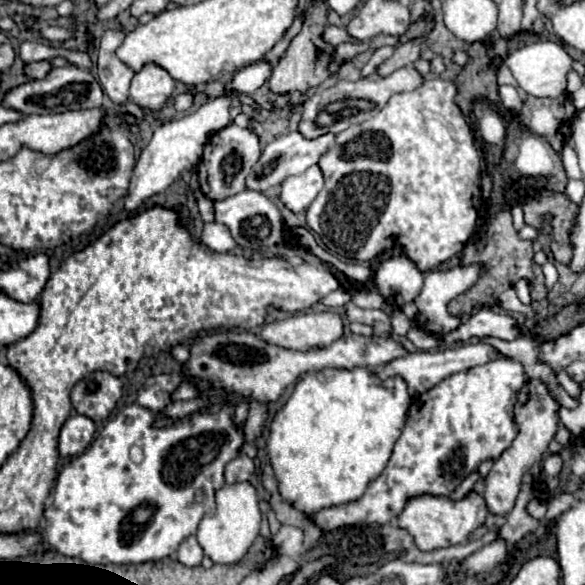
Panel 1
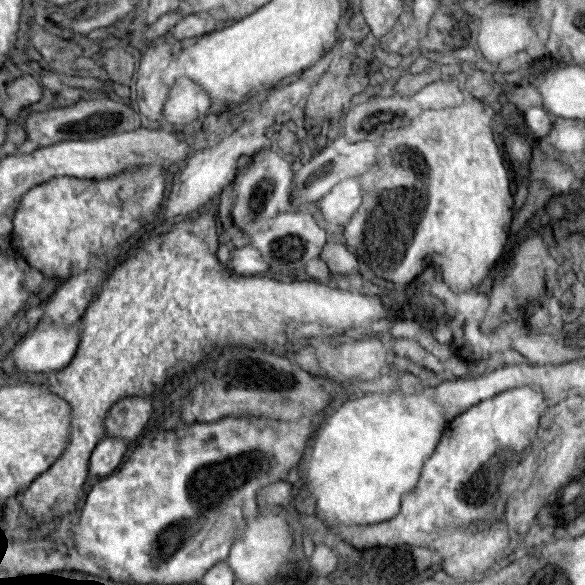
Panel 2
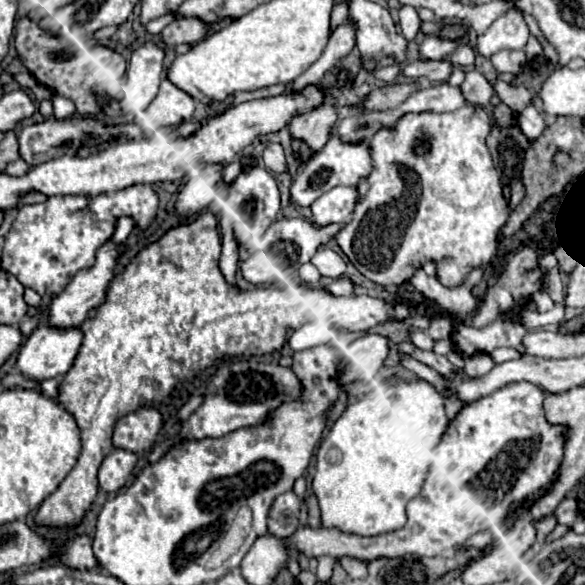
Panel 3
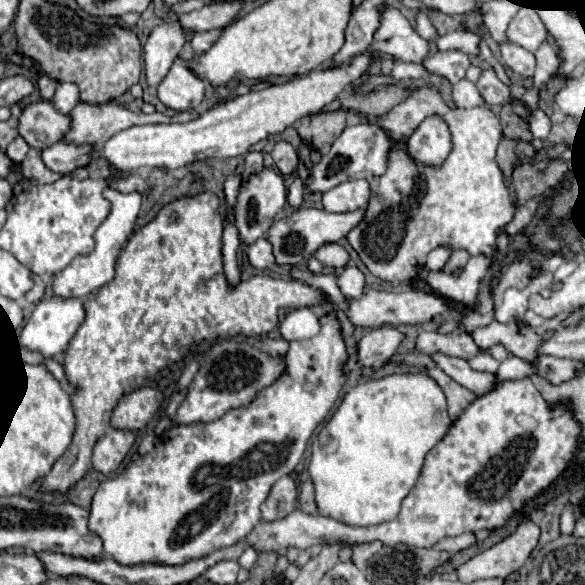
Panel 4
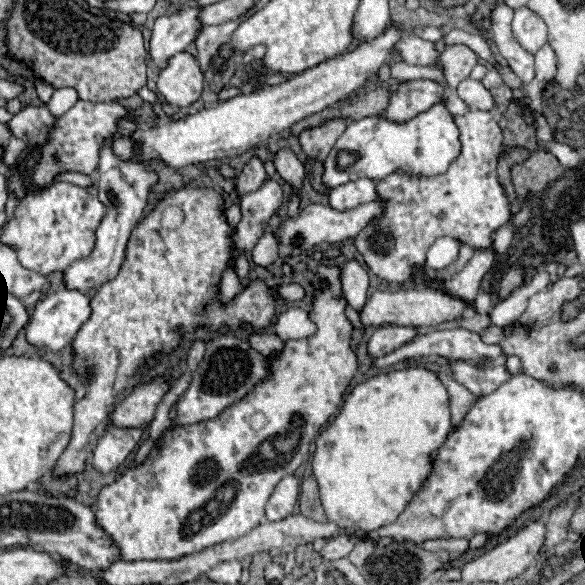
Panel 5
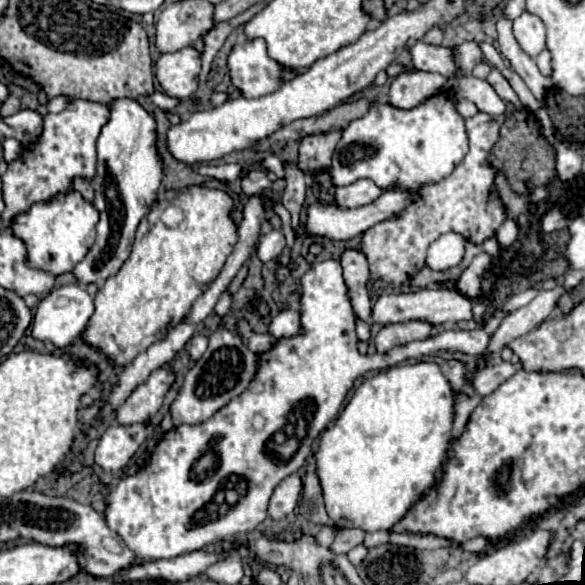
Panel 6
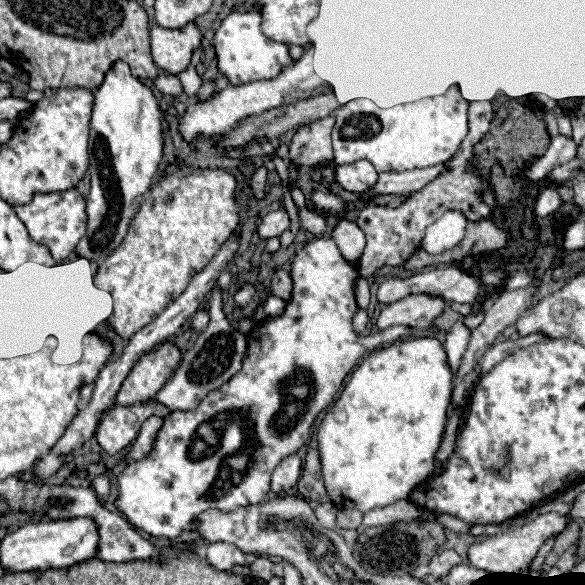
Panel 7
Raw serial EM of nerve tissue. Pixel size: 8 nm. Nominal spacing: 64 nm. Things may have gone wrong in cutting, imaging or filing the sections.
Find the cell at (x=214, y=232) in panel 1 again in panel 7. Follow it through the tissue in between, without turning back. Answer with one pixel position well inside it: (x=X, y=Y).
(x=273, y=224)

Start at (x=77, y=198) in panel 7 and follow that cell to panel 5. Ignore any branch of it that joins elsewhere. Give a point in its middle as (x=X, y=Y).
(x=52, y=227)

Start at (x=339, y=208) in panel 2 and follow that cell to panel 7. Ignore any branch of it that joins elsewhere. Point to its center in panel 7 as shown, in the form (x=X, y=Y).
(x=356, y=177)

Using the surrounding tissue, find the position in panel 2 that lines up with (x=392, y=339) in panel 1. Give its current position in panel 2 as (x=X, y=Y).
(x=425, y=369)

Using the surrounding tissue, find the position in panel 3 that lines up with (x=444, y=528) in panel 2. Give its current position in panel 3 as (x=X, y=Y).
(x=457, y=535)

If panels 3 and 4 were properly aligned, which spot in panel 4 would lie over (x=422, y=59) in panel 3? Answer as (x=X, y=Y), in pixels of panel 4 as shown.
(x=433, y=56)

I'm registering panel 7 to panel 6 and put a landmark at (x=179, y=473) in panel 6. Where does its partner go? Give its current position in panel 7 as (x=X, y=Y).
(x=177, y=456)

